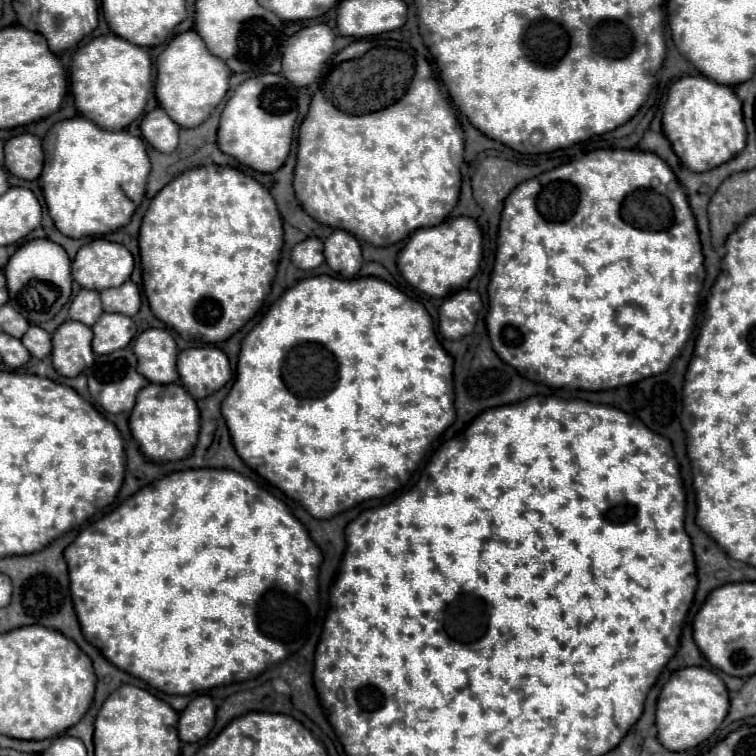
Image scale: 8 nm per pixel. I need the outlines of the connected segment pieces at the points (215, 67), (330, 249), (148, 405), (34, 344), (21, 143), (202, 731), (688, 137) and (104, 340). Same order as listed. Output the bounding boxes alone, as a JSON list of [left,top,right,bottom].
[[156,30,228,128],[324,230,362,278],[130,384,200,462],[22,326,52,360],[4,134,44,180],[178,696,216,742],[662,76,746,172],[92,312,136,354]]

